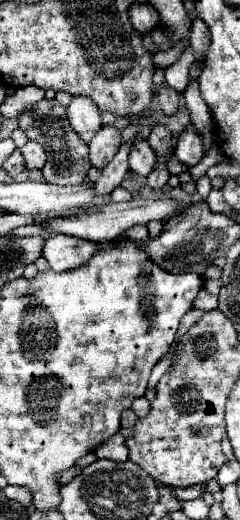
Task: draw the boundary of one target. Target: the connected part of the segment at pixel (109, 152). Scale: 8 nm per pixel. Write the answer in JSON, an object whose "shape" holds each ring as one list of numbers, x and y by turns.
{"shape":[[102,126,100,132,90,142,90,162,96,168,104,168,118,152,122,144,122,134,116,126]]}

